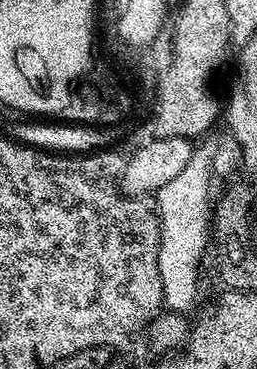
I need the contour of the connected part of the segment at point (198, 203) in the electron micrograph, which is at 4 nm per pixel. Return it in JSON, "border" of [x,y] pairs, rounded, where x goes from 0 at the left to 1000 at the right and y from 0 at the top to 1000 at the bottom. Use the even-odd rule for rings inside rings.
{"border":[[[833,366],[790,369],[743,407],[732,442],[665,493],[615,512],[599,528],[603,569],[626,615],[623,680],[611,724],[623,729],[634,829],[681,848],[743,846],[770,799],[778,707],[794,656],[817,648],[817,491],[829,493],[829,423],[856,377]]]}

